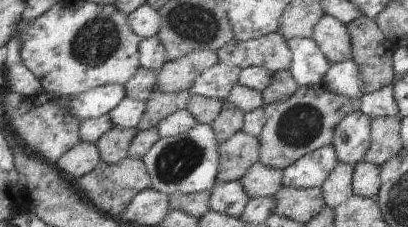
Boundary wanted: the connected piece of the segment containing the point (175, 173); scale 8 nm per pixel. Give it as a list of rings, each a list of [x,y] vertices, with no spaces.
[[[197,123],[194,128],[181,135],[161,138],[148,150],[148,154],[141,158],[150,176],[150,189],[168,196],[210,191],[217,183],[216,176],[220,166],[218,146],[213,128],[208,124]]]

